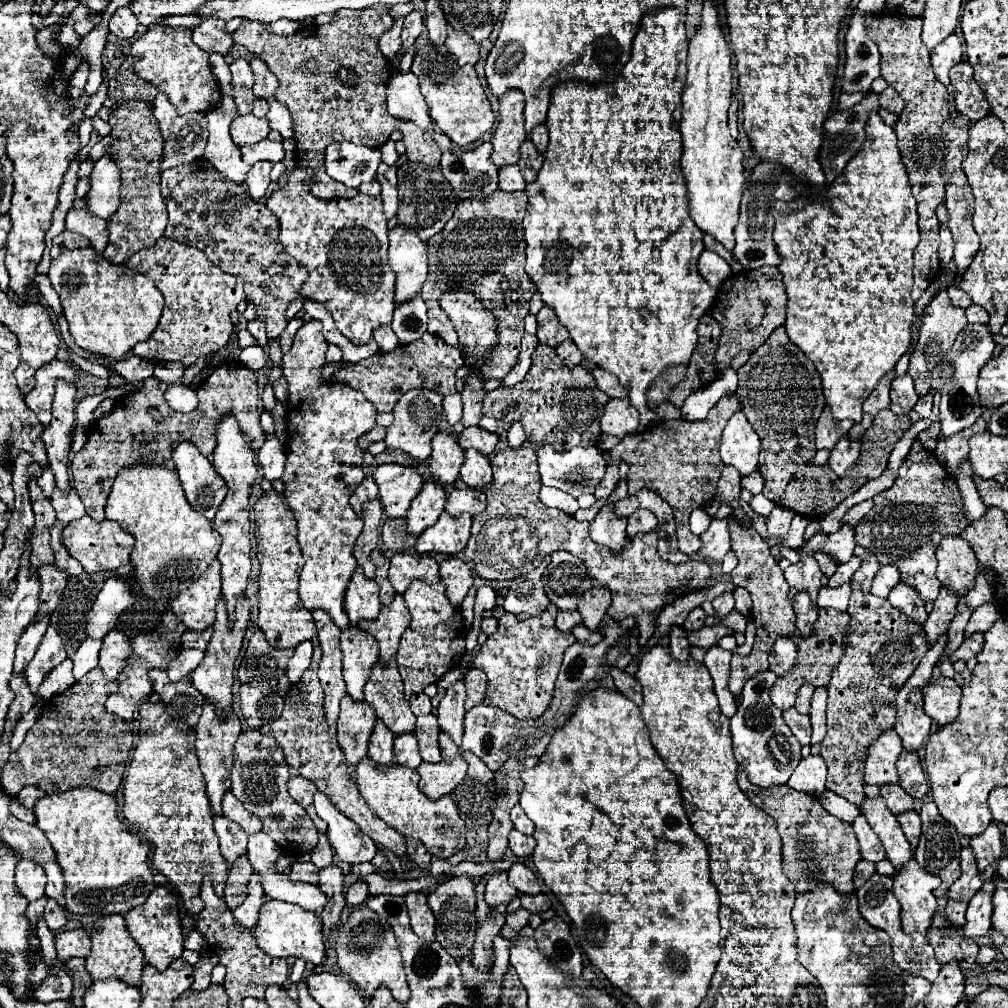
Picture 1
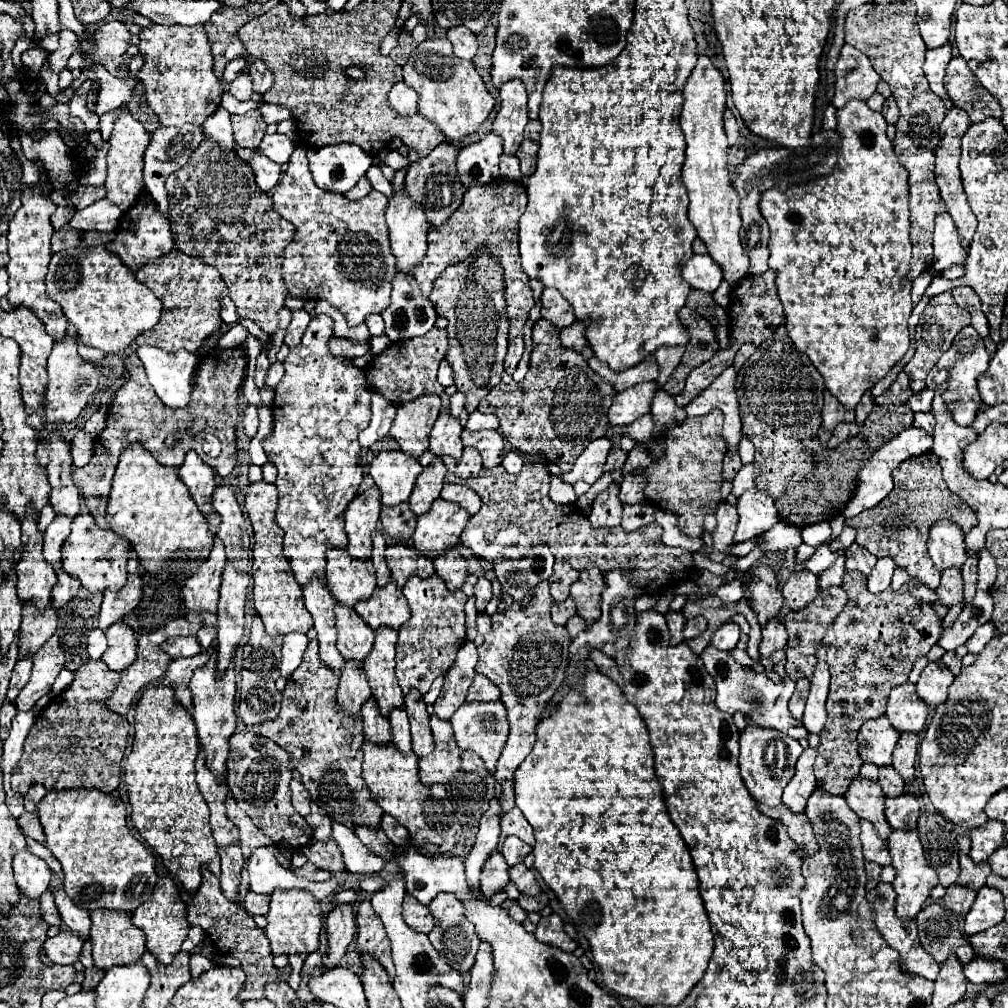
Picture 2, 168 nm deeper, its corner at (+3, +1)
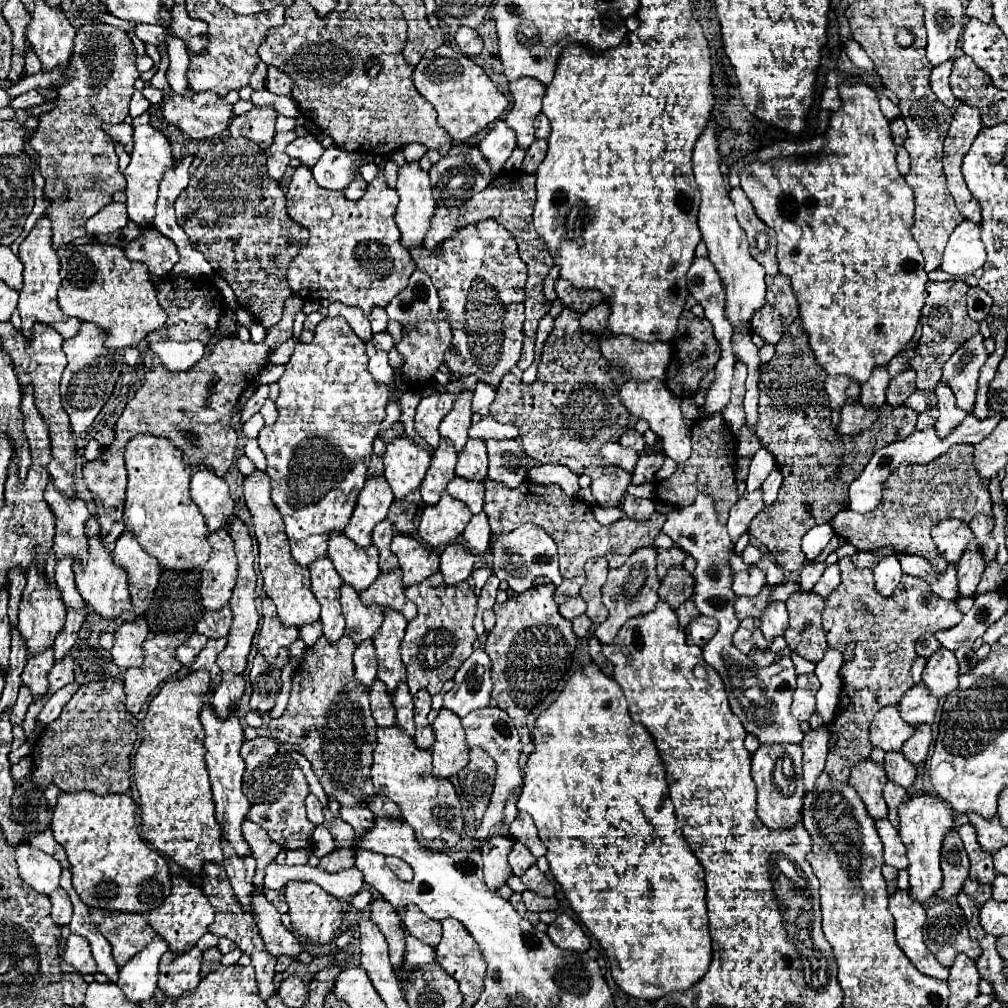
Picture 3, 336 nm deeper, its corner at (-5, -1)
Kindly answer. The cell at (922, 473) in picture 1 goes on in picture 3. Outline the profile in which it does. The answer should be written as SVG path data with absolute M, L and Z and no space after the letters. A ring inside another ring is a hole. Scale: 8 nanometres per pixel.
M954 445L946 455L938 457L928 465L902 463L888 479L884 501L878 509L870 513L854 513L844 509L838 513L830 525L836 535L842 535L844 541L852 543L858 551L878 551L886 545L892 545L896 553L920 555L930 561L930 565L944 573L948 565L938 557L938 549L932 543L930 529L948 517L972 521L976 515L992 515L992 501L988 493L988 481L982 481L974 469L974 447Z

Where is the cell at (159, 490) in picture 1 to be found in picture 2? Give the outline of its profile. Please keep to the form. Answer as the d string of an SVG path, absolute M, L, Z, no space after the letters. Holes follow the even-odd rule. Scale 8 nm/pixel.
M132 443L120 455L106 519L110 529L132 543L140 565L162 581L188 579L206 561L214 543L214 535L190 497L188 487L180 481L178 469L158 463L140 443Z

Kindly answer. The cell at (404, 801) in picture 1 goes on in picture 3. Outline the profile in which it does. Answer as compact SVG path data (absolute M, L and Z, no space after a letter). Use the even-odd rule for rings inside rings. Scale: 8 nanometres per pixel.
M396 725L390 729L378 729L378 743L374 749L372 763L374 789L394 801L404 821L414 829L416 839L432 851L450 851L462 839L462 807L456 797L454 785L448 779L432 777L432 755L430 751L418 749L412 737L406 737Z

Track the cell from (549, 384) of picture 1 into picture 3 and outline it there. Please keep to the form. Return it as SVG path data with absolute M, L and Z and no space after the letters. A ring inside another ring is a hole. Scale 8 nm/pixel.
M564 309L554 319L554 329L550 331L538 367L538 379L532 385L522 383L514 373L506 373L502 383L498 385L496 399L490 405L490 415L500 423L514 423L520 429L520 441L528 457L536 459L538 463L558 463L566 465L572 473L582 475L586 473L592 477L592 493L600 507L620 507L622 499L628 495L630 473L618 467L606 467L600 459L600 447L606 441L618 441L626 427L630 413L618 401L618 389L626 383L626 377L616 369L610 369L598 351L598 337L586 333L578 325L578 315L572 309Z

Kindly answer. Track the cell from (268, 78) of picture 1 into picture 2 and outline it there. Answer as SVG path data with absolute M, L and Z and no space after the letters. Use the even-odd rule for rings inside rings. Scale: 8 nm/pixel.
M256 59L250 67L250 75L252 75L252 81L254 81L254 93L260 93L264 95L266 91L270 91L272 83L274 83L274 77L270 73L270 69L266 67L264 61Z

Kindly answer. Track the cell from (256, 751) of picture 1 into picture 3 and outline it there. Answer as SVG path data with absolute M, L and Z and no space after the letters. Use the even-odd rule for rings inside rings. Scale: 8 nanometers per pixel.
M254 737L244 741L240 755L246 761L242 791L250 801L248 819L258 823L262 829L266 829L266 833L276 843L284 845L284 849L312 847L314 825L306 817L306 809L304 809L308 783L304 779L302 769L288 753L288 749L284 749L270 737Z

